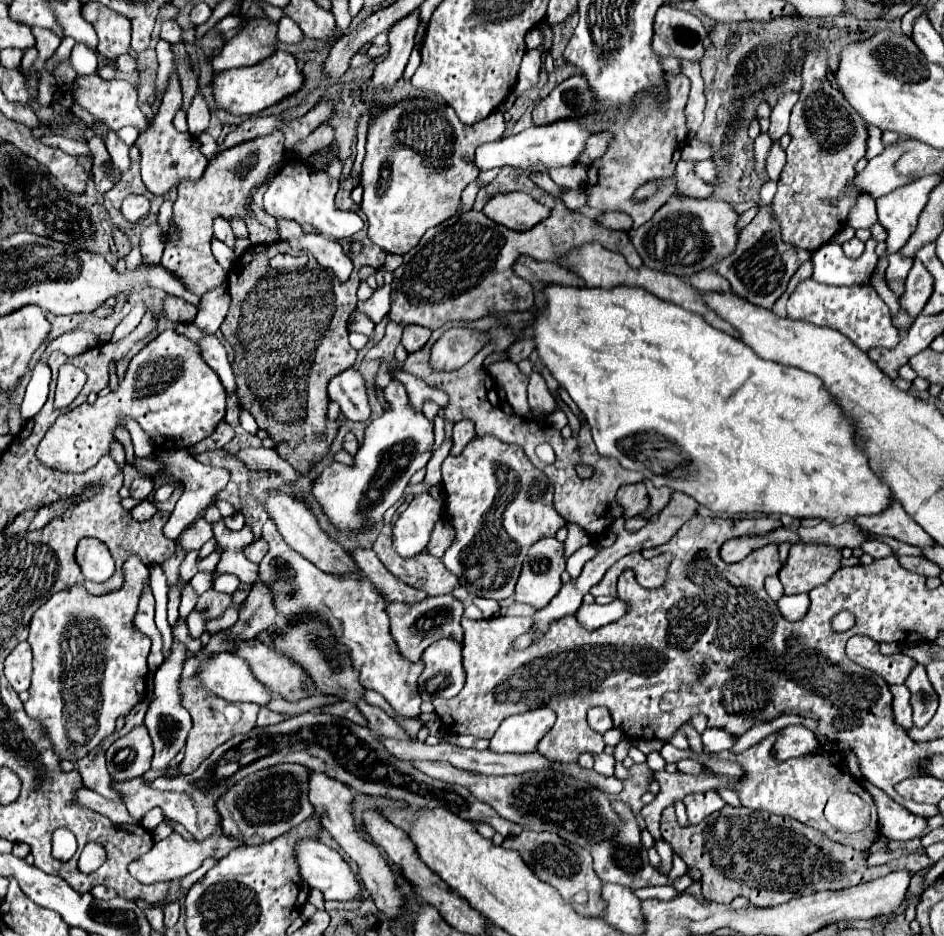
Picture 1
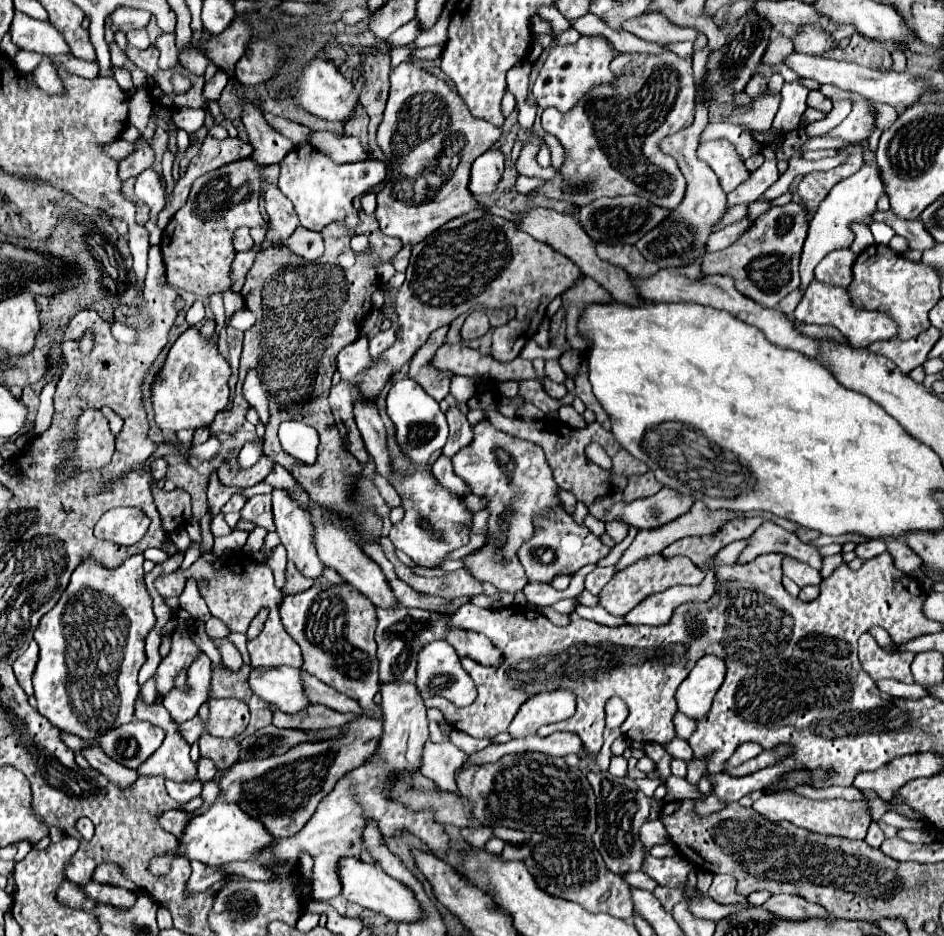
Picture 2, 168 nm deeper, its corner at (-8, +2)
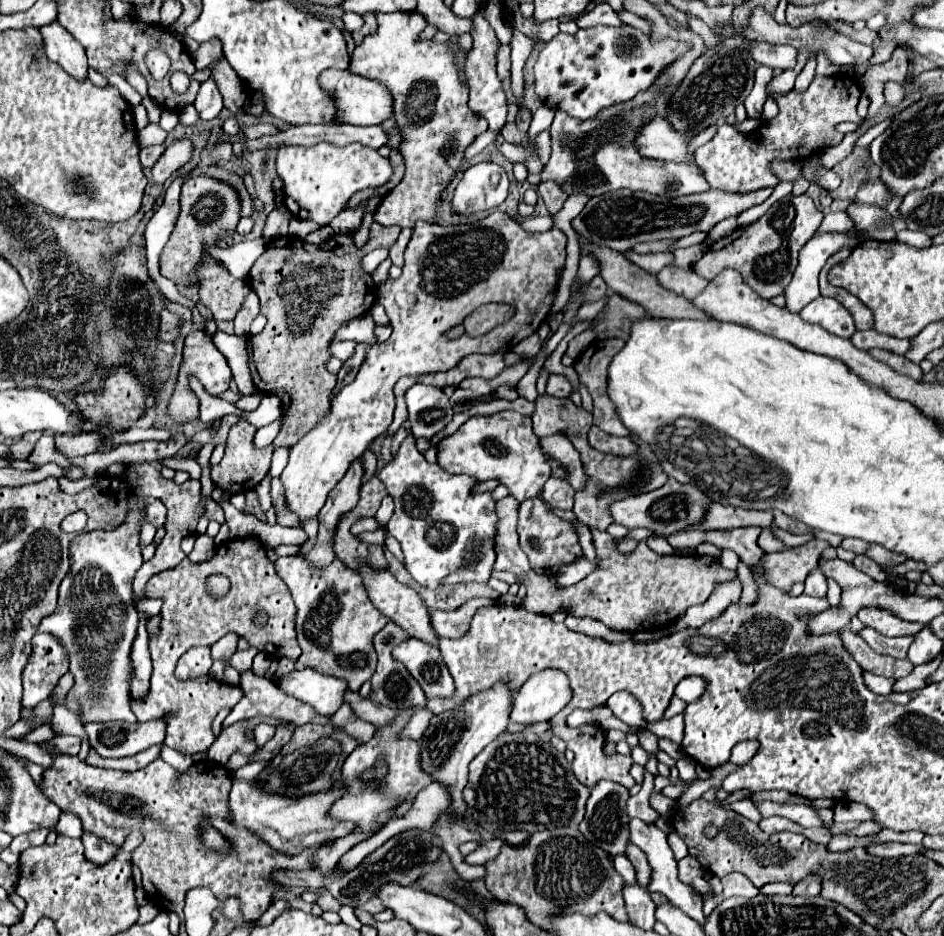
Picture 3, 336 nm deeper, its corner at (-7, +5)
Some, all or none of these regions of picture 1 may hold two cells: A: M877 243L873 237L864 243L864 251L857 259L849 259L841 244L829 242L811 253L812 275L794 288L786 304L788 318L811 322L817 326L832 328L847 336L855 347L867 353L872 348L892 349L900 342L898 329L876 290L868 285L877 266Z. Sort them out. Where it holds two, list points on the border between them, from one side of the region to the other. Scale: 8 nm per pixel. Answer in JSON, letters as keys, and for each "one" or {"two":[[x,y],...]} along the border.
{"A":{"two":[[810,278],[818,283],[837,286],[867,285]]}}

